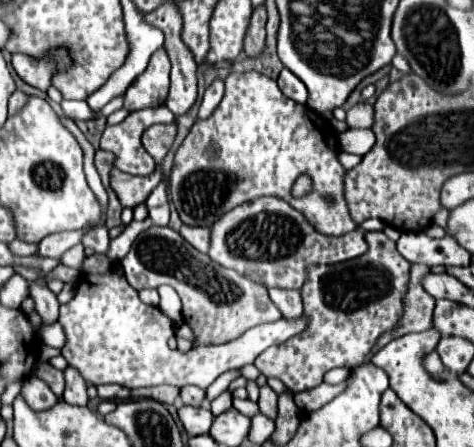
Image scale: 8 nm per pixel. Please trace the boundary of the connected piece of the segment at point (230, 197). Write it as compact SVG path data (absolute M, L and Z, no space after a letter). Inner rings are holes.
M249 71L249 73L229 73L227 79L225 79L225 95L221 99L221 103L217 105L217 109L213 111L213 115L209 119L203 119L203 121L197 121L191 129L191 133L187 135L187 139L183 141L183 145L177 149L175 153L175 163L173 163L173 171L171 171L171 187L169 187L169 193L171 193L171 199L173 199L173 205L181 217L181 221L185 225L201 225L201 227L211 227L211 223L215 223L223 213L231 211L233 207L245 203L245 201L251 201L251 199L257 199L261 195L271 195L271 197L279 197L283 201L287 201L291 207L295 207L299 213L303 213L307 217L307 221L323 235L345 235L345 231L353 231L357 229L357 225L353 223L351 215L349 215L349 209L347 209L347 203L343 199L343 175L345 175L345 169L343 165L337 161L337 131L331 129L331 123L315 113L311 107L307 105L301 105L301 103L295 103L293 99L285 97L281 93L281 89L277 87L277 83L273 79L269 79L267 75L263 73L257 73L257 71ZM301 173L307 173L311 179L313 179L313 191L307 195L307 197L301 197L301 199L295 199L291 195L291 185L293 181L301 175Z

